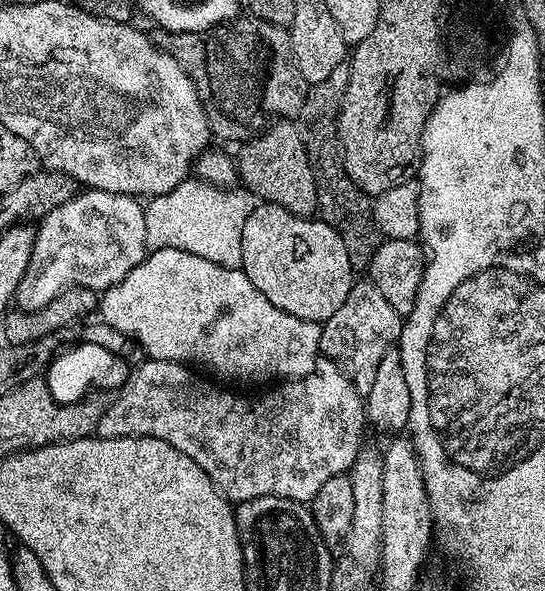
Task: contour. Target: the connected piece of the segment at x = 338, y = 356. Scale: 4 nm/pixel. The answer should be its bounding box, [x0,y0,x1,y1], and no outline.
[321,282,403,398]

